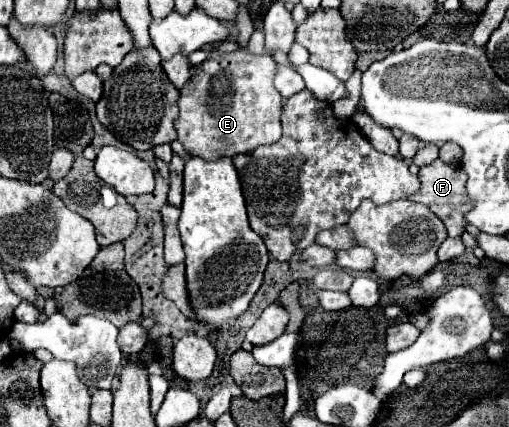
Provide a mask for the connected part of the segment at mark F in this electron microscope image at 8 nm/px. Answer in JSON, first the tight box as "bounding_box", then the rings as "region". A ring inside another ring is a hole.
{"bounding_box":[413,159,471,237],"region":[[[437,159],[431,165],[421,167],[419,179],[421,179],[421,191],[413,199],[417,203],[425,203],[435,215],[441,217],[441,221],[447,227],[449,237],[459,237],[465,231],[465,225],[467,225],[463,215],[471,209],[469,199],[467,199],[467,191],[465,191],[467,175],[463,173],[463,169],[459,165],[447,165],[441,159]]]}

